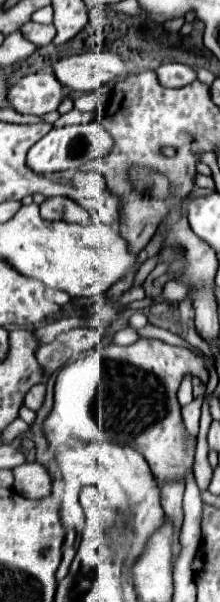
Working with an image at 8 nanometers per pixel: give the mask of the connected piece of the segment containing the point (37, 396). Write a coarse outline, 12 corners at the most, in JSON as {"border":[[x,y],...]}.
{"border":[[45,384],[35,385],[26,394],[24,405],[35,412],[43,404]]}

